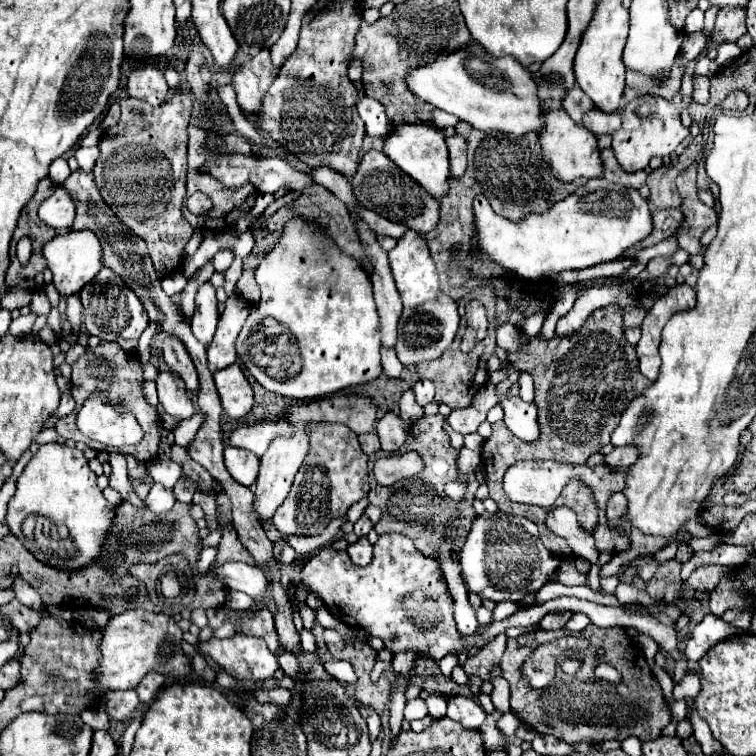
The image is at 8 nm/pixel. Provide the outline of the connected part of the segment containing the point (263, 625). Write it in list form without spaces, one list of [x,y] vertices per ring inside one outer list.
[[[260,609],[260,611],[254,611],[252,617],[248,617],[244,611],[240,613],[240,619],[242,619],[242,625],[240,625],[240,631],[238,633],[244,633],[244,635],[254,635],[254,637],[264,637],[266,645],[270,649],[276,649],[278,647],[278,639],[276,639],[276,629],[274,629],[274,619],[272,619],[272,613],[268,609]]]

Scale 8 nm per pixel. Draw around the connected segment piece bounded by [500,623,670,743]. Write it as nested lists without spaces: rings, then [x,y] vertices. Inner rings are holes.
[[[590,623],[584,629],[584,637],[590,639],[592,647],[604,647],[606,651],[616,651],[616,669],[622,673],[620,685],[600,681],[592,675],[592,671],[590,671],[590,675],[580,673],[576,677],[562,675],[562,677],[558,677],[558,681],[548,685],[548,689],[528,689],[528,685],[524,685],[524,681],[520,681],[520,665],[524,665],[524,657],[528,657],[528,653],[532,653],[532,649],[564,636],[567,636],[567,631],[564,628],[558,630],[539,629],[524,633],[514,639],[508,639],[506,653],[500,659],[500,667],[502,667],[502,677],[510,683],[512,713],[518,719],[520,719],[520,715],[524,715],[524,717],[530,715],[528,717],[528,721],[532,719],[530,727],[538,733],[542,729],[536,729],[534,725],[540,725],[542,721],[546,723],[550,717],[554,717],[554,725],[558,725],[558,727],[554,727],[554,731],[548,731],[546,735],[560,733],[554,737],[558,737],[566,743],[606,741],[606,739],[624,741],[626,737],[632,737],[632,735],[636,735],[642,743],[656,739],[660,735],[660,731],[670,723],[670,709],[664,701],[660,683],[656,681],[644,655],[634,655],[634,653],[642,653],[642,651],[638,651],[638,647],[628,645],[632,641],[624,633],[622,627],[600,629]],[[618,723],[620,723],[620,729],[618,729]]]

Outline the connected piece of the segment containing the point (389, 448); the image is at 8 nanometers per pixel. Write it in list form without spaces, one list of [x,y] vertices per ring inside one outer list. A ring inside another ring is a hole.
[[[388,411],[376,423],[376,433],[380,437],[382,449],[386,453],[392,453],[392,451],[396,451],[396,449],[400,449],[404,445],[406,433],[408,433],[408,425],[396,413]]]

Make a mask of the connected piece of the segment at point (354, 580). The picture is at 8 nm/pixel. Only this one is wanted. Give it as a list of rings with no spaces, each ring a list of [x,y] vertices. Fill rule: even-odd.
[[[386,533],[380,537],[380,541],[374,545],[374,561],[366,567],[358,567],[350,561],[346,551],[336,551],[332,547],[320,549],[318,555],[312,555],[308,563],[302,569],[304,585],[318,593],[328,607],[328,611],[338,617],[340,621],[348,625],[358,625],[372,633],[374,637],[380,637],[384,645],[392,651],[404,651],[414,649],[428,651],[432,659],[442,659],[448,653],[458,653],[462,647],[484,647],[488,639],[496,637],[498,633],[504,633],[508,627],[530,627],[538,625],[538,621],[550,613],[548,603],[534,605],[524,611],[516,611],[512,617],[492,623],[488,631],[482,635],[472,637],[460,637],[456,631],[454,615],[450,613],[450,591],[446,585],[446,579],[440,571],[440,565],[434,559],[424,557],[408,537],[400,533]],[[416,593],[424,593],[424,607],[410,605],[408,599]]]

